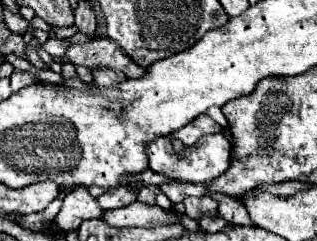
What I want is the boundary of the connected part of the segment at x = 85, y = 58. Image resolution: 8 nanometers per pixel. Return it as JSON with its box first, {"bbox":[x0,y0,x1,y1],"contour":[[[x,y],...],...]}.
{"bbox":[66,37,145,77],"contour":[[[99,37],[90,42],[69,45],[66,55],[73,65],[111,67],[111,69],[123,71],[127,77],[141,77],[145,73],[145,69],[135,65],[131,57],[127,57],[111,39]]]}

